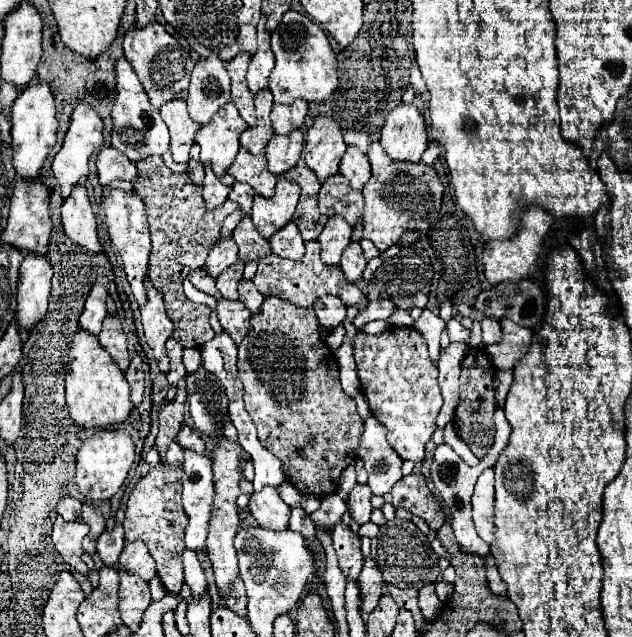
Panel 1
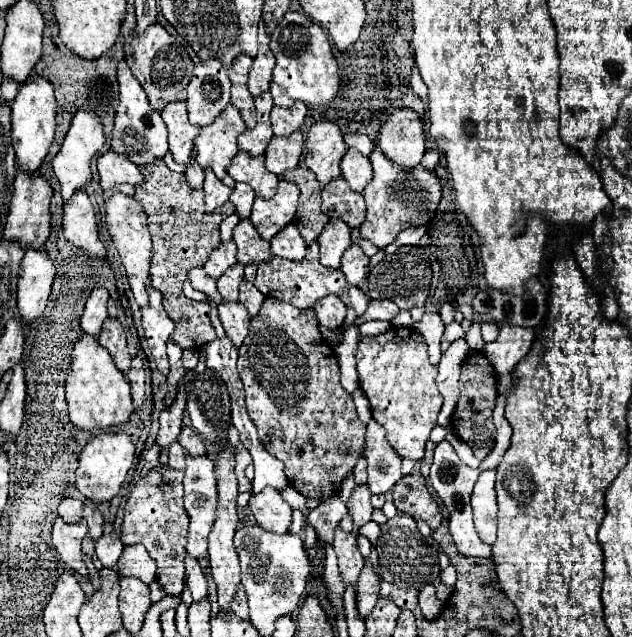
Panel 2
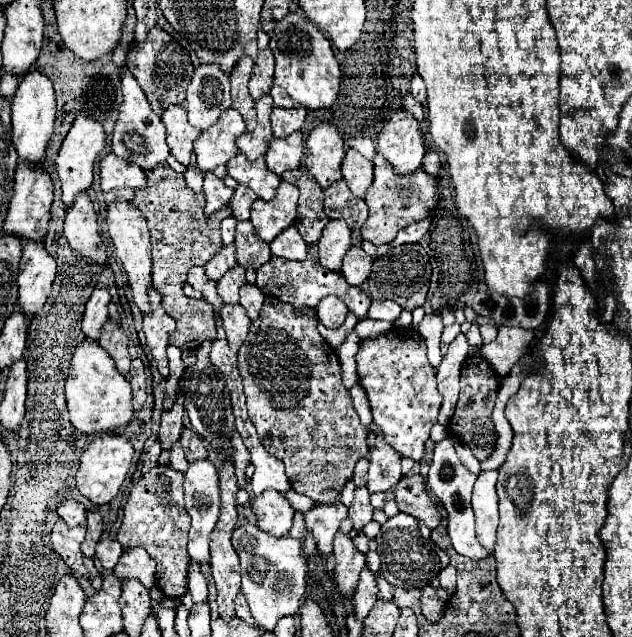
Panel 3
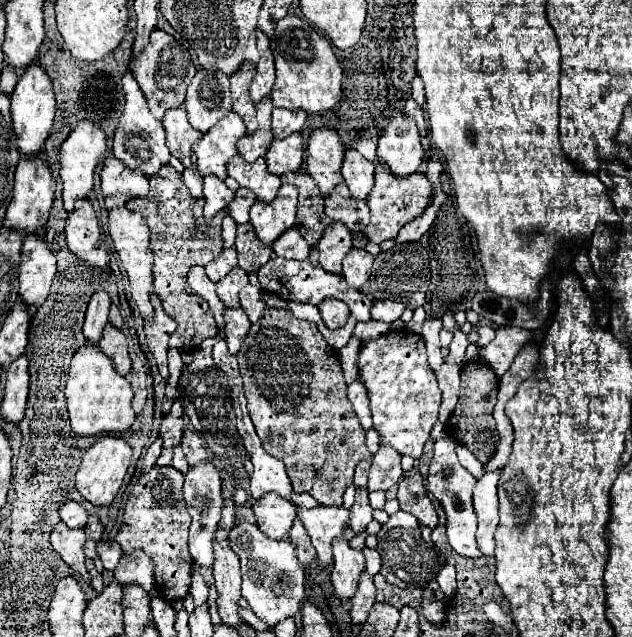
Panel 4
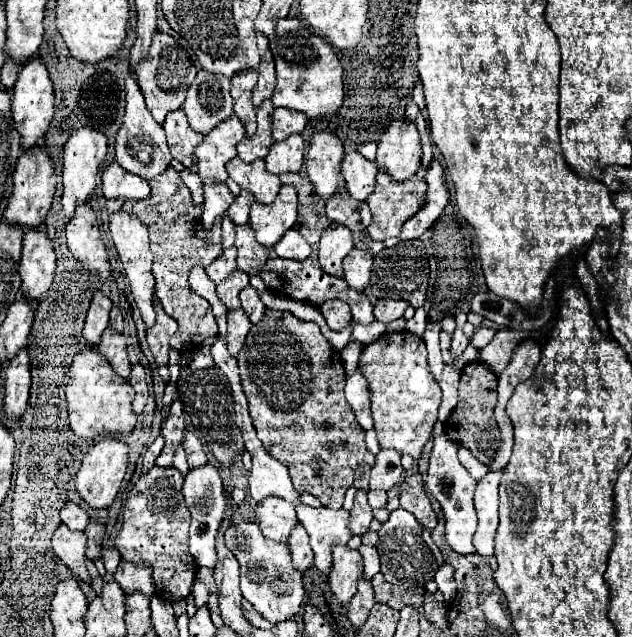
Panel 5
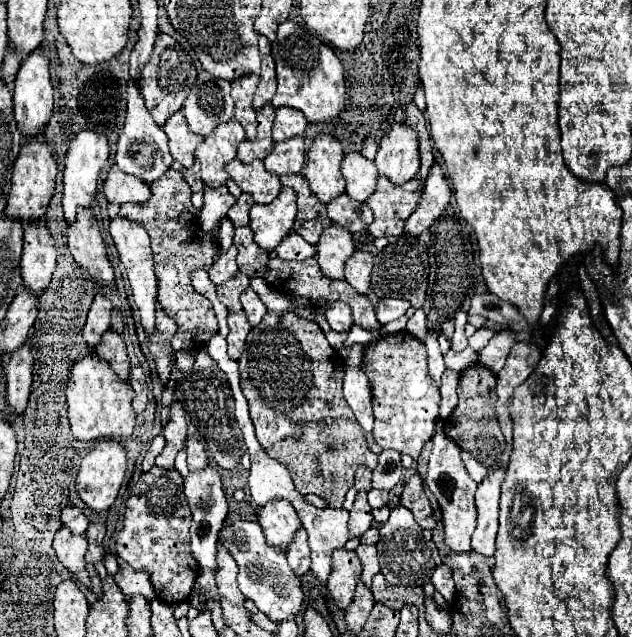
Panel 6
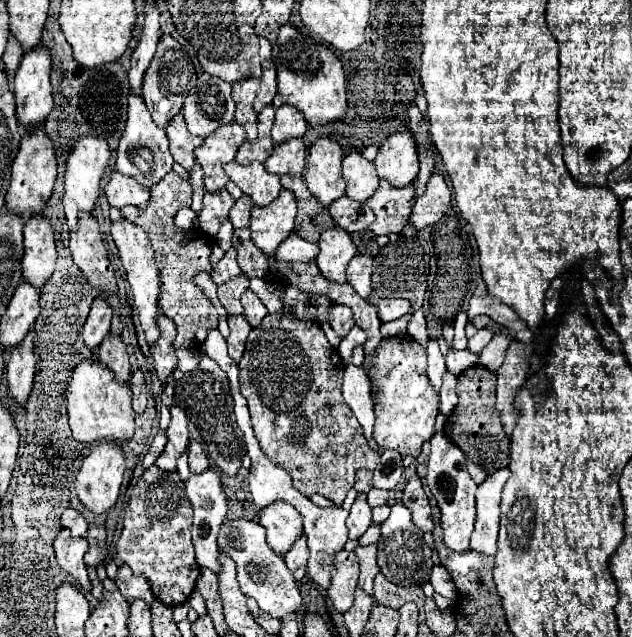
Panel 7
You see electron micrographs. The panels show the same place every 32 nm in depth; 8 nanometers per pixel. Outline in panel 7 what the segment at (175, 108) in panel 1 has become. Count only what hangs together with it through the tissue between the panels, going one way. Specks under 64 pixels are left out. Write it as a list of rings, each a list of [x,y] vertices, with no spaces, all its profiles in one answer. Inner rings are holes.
[[[176,114],[168,126],[166,126],[166,134],[170,140],[170,152],[174,156],[174,162],[182,164],[186,170],[192,170],[196,158],[194,158],[194,148],[202,144],[200,136],[192,136],[186,128],[184,116]]]

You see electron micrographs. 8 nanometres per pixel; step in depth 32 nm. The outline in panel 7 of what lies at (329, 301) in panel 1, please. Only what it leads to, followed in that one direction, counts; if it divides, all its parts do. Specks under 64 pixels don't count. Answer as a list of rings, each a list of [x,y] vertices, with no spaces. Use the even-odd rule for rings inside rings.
[[[332,304],[328,310],[328,322],[336,334],[346,336],[350,332],[350,328],[354,326],[352,310],[348,306],[342,306],[342,304]]]

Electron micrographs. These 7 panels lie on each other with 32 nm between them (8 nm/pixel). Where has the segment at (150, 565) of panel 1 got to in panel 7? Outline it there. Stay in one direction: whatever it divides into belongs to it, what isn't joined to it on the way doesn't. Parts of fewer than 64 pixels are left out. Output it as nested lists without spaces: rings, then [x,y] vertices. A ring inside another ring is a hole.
[[[122,564],[118,568],[118,574],[116,574],[114,580],[116,580],[116,586],[120,588],[122,596],[128,602],[132,602],[136,598],[142,598],[142,600],[146,600],[146,604],[152,604],[154,594],[152,594],[152,588],[150,588],[150,582],[148,582],[146,576],[142,576],[142,574],[136,576],[126,564]]]

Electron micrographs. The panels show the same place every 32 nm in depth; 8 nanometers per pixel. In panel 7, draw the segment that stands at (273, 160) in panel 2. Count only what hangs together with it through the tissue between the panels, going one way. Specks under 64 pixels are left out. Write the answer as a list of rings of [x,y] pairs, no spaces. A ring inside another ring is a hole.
[[[292,138],[274,146],[274,152],[266,158],[264,166],[272,174],[302,174],[306,164],[306,146],[302,138]]]

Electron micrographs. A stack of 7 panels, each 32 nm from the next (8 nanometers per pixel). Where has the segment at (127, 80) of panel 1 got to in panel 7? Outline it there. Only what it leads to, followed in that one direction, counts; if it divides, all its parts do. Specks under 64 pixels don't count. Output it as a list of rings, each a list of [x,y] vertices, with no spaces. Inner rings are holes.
[[[132,90],[128,94],[126,128],[122,132],[122,138],[120,138],[120,144],[116,150],[116,168],[128,176],[134,176],[146,188],[150,188],[156,180],[162,180],[164,174],[168,174],[172,170],[172,154],[168,150],[166,132],[154,124],[142,96],[136,96]]]

